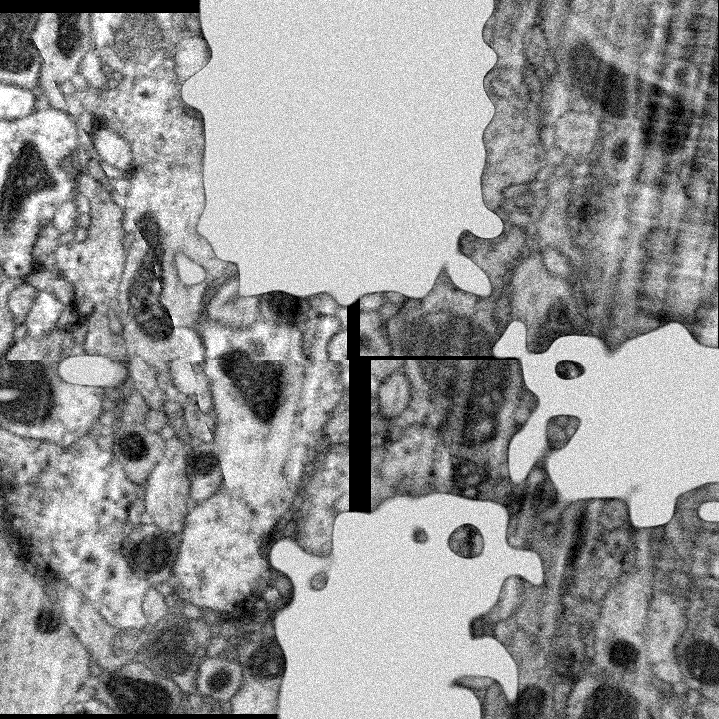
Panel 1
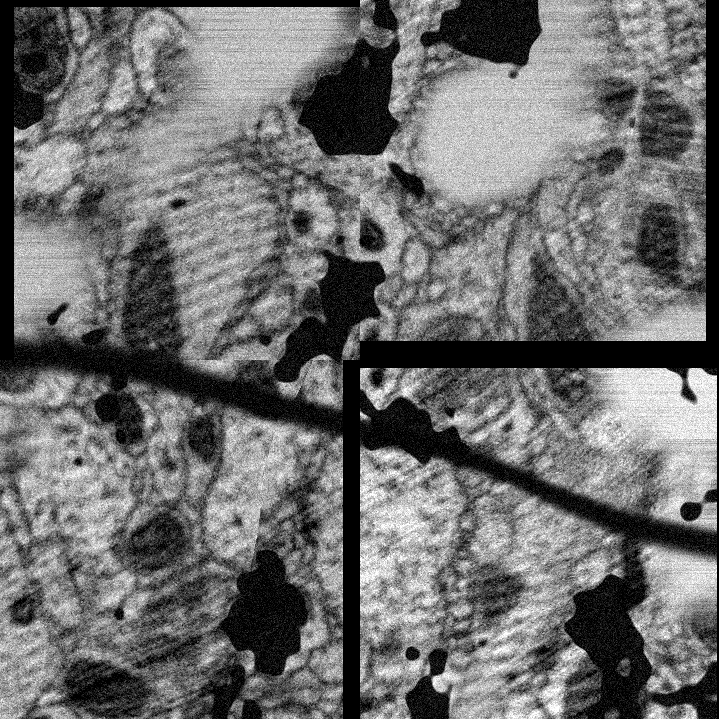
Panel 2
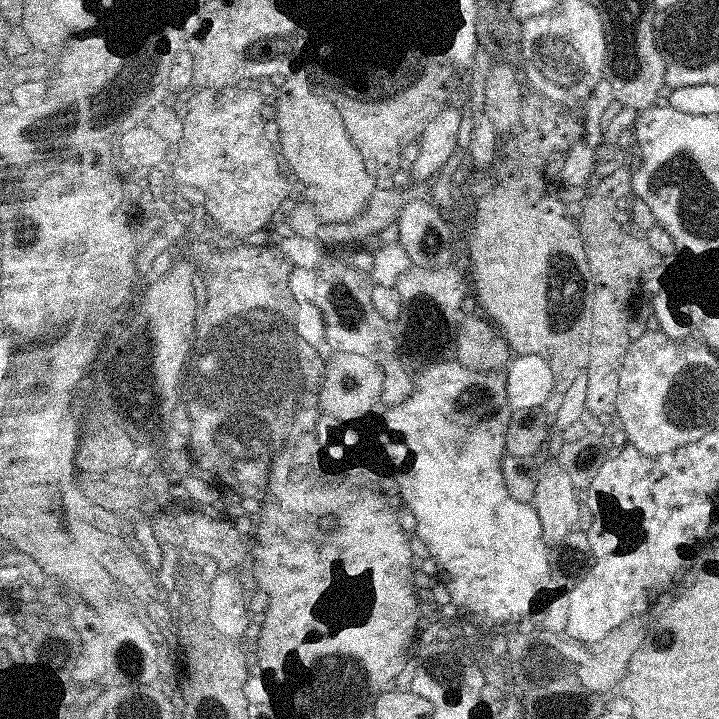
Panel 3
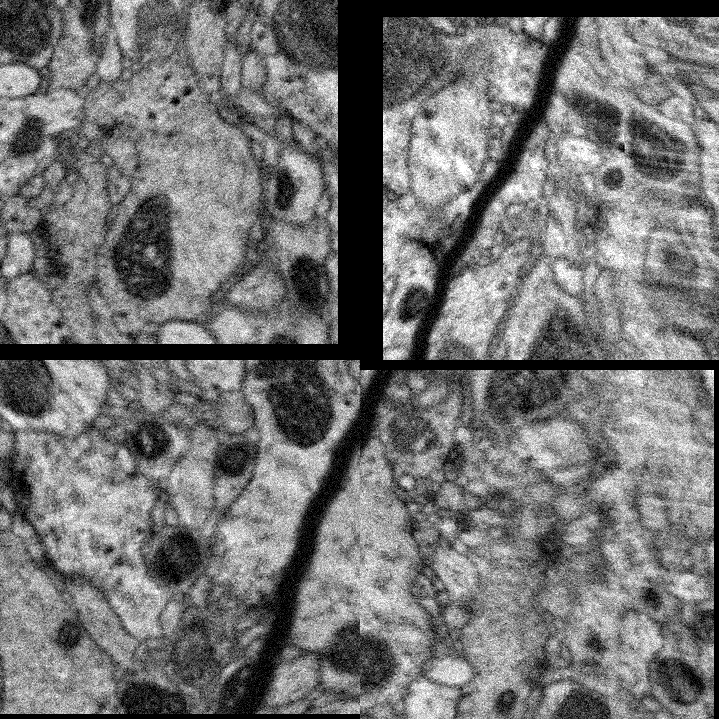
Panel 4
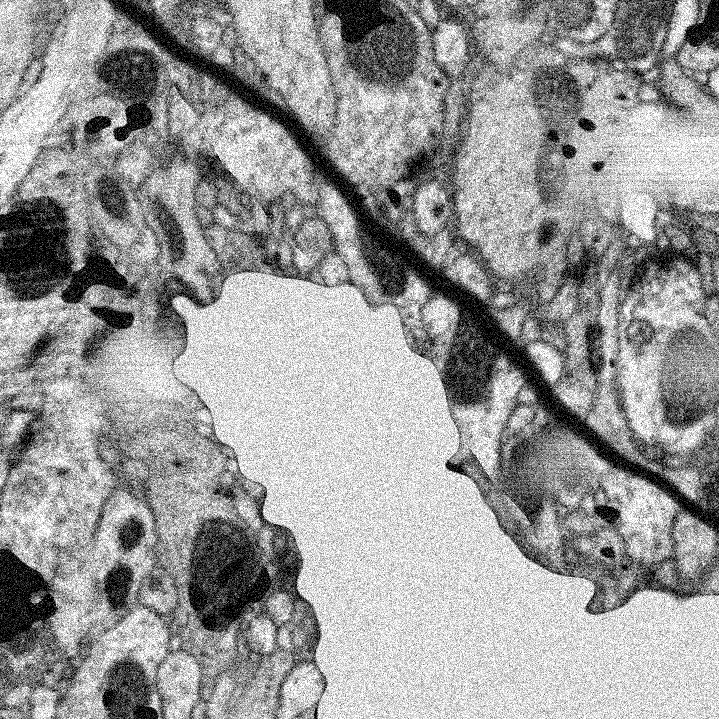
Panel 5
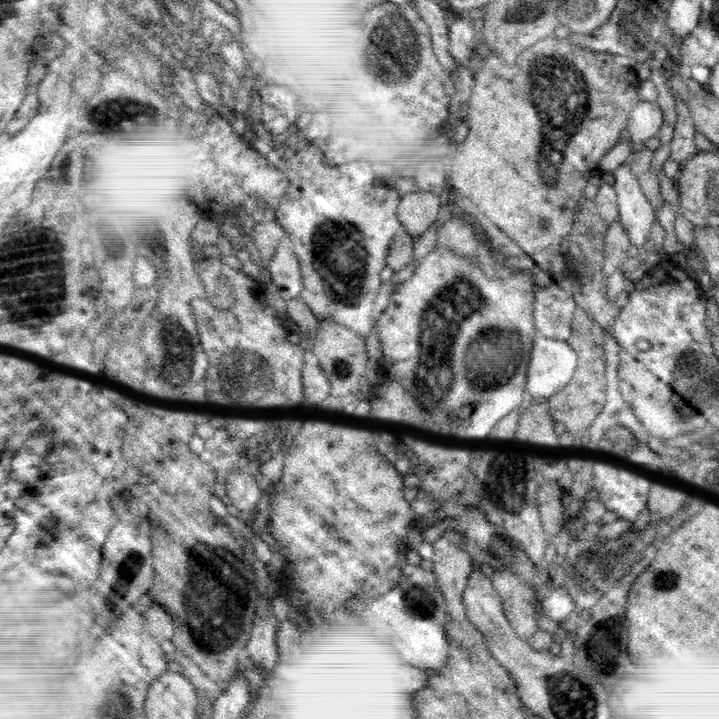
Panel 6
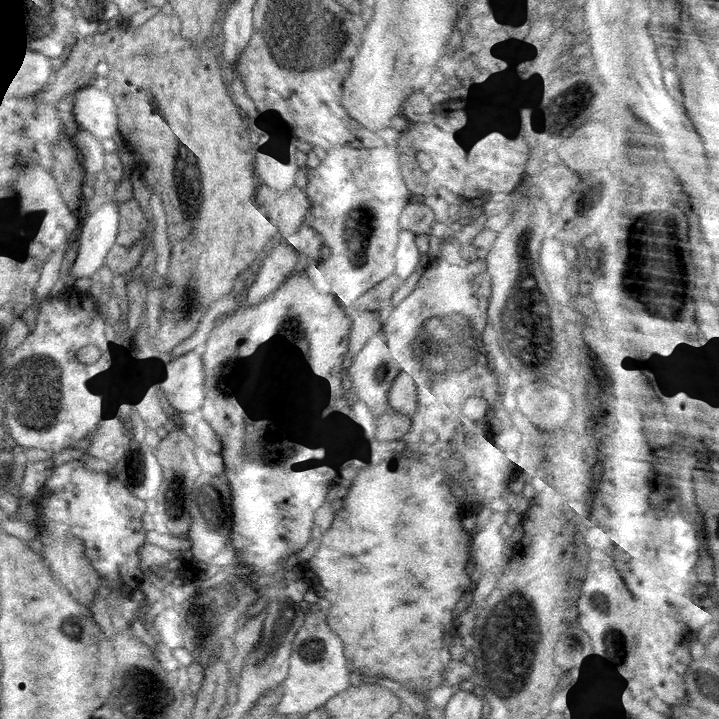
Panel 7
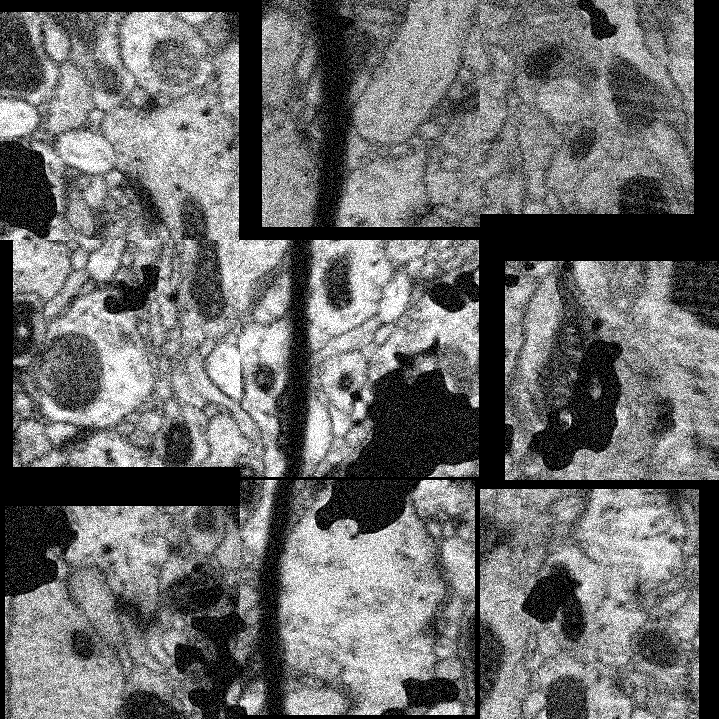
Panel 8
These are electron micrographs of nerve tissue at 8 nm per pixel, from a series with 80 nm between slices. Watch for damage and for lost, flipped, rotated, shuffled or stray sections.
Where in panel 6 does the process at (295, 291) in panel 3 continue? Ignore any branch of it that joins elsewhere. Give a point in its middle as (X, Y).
(284, 272)

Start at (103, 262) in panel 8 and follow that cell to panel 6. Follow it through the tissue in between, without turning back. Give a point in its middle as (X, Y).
(637, 217)

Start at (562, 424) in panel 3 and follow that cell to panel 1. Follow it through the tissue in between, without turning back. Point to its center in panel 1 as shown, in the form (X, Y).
(145, 377)

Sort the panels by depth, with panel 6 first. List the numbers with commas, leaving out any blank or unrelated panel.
6, 5, 7, 8, 2, 4, 1, 3

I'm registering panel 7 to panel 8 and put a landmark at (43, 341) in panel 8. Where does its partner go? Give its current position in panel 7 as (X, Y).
(7, 365)

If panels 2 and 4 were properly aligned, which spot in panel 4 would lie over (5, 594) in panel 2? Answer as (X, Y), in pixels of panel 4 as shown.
(47, 617)

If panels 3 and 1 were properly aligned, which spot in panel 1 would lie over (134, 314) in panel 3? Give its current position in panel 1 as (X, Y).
(574, 310)

